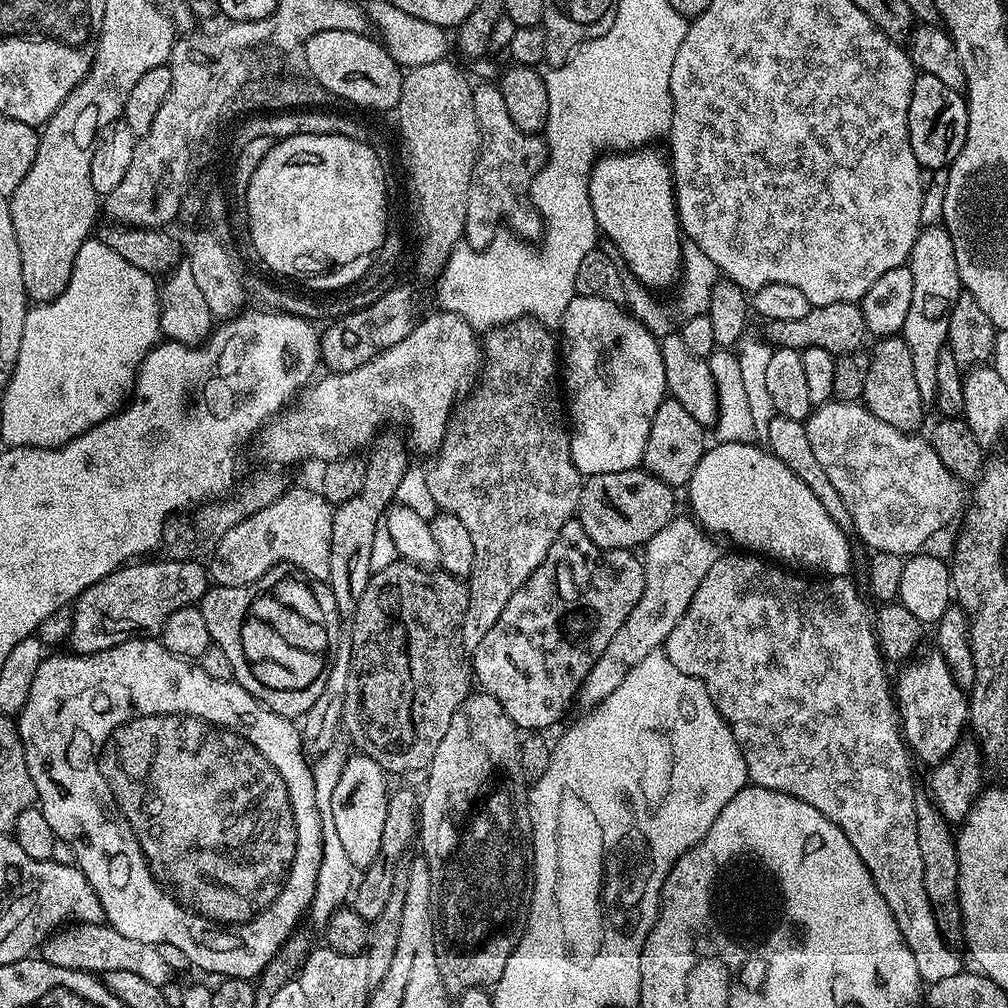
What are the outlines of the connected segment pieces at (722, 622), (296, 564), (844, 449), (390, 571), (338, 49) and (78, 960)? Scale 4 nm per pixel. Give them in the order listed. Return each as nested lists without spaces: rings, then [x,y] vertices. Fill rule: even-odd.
[[[736,554],[740,556],[721,555],[720,559],[710,566],[710,574],[702,578],[698,590],[694,590],[692,604],[686,614],[670,630],[663,646],[663,653],[682,670],[682,674],[690,674],[698,678],[706,686],[718,714],[730,726],[738,746],[742,750],[742,758],[748,767],[749,781],[755,787],[766,790],[778,790],[782,794],[790,794],[794,798],[802,798],[802,802],[814,806],[818,814],[826,814],[846,838],[850,838],[850,846],[858,850],[858,858],[866,862],[866,870],[874,878],[874,886],[878,886],[878,894],[886,898],[886,906],[890,906],[890,914],[894,922],[898,922],[898,930],[902,930],[902,938],[914,954],[914,966],[918,966],[918,974],[925,985],[942,982],[942,978],[954,978],[954,974],[962,971],[960,956],[957,949],[945,940],[938,930],[938,922],[934,918],[934,910],[930,906],[930,898],[926,898],[926,882],[922,874],[922,854],[918,851],[918,826],[916,825],[916,797],[918,789],[912,781],[913,757],[904,742],[902,729],[898,723],[898,709],[894,703],[894,692],[890,687],[890,676],[884,673],[885,657],[881,653],[873,629],[870,612],[864,609],[864,602],[856,593],[856,588],[851,584],[851,579],[843,576],[831,578],[805,578],[800,574],[793,574],[767,559],[755,554]]]
[[[289,487],[270,506],[247,516],[238,526],[226,530],[222,538],[211,549],[210,580],[216,586],[246,586],[262,579],[266,573],[277,566],[291,566],[305,572],[316,580],[327,581],[330,574],[330,530],[332,529],[333,505],[319,491],[308,488]]]
[[[860,402],[819,405],[808,417],[804,429],[806,438],[810,438],[810,450],[814,450],[814,458],[818,458],[818,466],[826,470],[826,478],[830,478],[846,506],[850,528],[860,535],[868,550],[905,558],[914,556],[935,532],[942,531],[951,520],[961,519],[966,508],[965,481],[946,470],[931,443],[925,437],[923,440],[920,434],[909,434],[882,422],[882,418],[870,414]]]
[[[401,558],[393,559],[383,568],[373,571],[372,580],[366,586],[366,594],[356,607],[355,616],[351,617],[350,635],[352,637],[352,661],[350,662],[350,674],[346,686],[346,698],[344,699],[344,718],[342,721],[343,731],[348,731],[352,744],[357,753],[374,758],[378,766],[382,766],[385,773],[392,772],[416,772],[427,769],[434,758],[434,750],[438,750],[438,742],[446,735],[450,726],[450,718],[462,706],[462,702],[468,699],[474,688],[474,677],[470,667],[470,656],[462,642],[462,622],[468,609],[468,590],[463,579],[457,578],[443,570],[428,571]]]
[[[322,30],[322,34],[314,34],[302,45],[304,64],[309,72],[307,75],[333,97],[341,96],[364,108],[392,110],[400,101],[405,73],[383,43],[370,37],[350,30]]]
[[[71,923],[55,932],[40,945],[39,959],[63,968],[77,968],[80,972],[103,974],[114,970],[130,970],[133,974],[146,978],[146,982],[167,985],[172,976],[172,968],[155,944],[138,942],[138,938],[126,938],[107,924]]]

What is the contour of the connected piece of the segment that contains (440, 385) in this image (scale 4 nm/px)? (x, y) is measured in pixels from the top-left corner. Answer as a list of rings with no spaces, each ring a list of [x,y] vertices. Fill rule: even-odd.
[[[435,311],[425,320],[423,317],[417,322],[410,334],[402,338],[402,342],[390,346],[385,352],[380,352],[358,370],[324,374],[324,377],[321,375],[295,397],[294,406],[289,406],[273,416],[258,433],[260,450],[272,463],[269,465],[292,464],[295,460],[331,462],[351,457],[359,448],[366,447],[375,438],[376,431],[391,416],[396,420],[404,420],[405,426],[408,427],[407,443],[415,451],[417,448],[422,455],[429,455],[428,457],[439,452],[448,429],[448,421],[465,391],[463,388],[468,383],[471,385],[481,371],[482,340],[477,329],[458,318],[458,314]]]

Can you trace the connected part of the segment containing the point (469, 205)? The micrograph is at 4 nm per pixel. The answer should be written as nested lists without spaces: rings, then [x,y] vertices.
[[[477,83],[472,90],[474,98],[474,114],[478,114],[478,130],[480,131],[480,153],[474,166],[474,174],[470,182],[470,194],[466,202],[466,226],[464,240],[471,248],[485,248],[488,243],[501,231],[500,223],[505,220],[507,227],[515,235],[528,242],[536,242],[542,236],[542,221],[536,209],[532,207],[530,193],[532,180],[540,173],[540,168],[548,158],[547,143],[539,135],[523,132],[510,122],[510,113],[506,110],[506,101],[503,100],[499,87],[495,83]]]

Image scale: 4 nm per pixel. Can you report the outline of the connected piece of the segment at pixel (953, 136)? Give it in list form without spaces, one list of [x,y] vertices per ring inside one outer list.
[[[917,75],[910,94],[908,111],[908,137],[910,150],[918,158],[921,169],[947,169],[958,158],[966,142],[968,129],[968,102],[957,89],[946,86],[946,82],[933,76]]]

